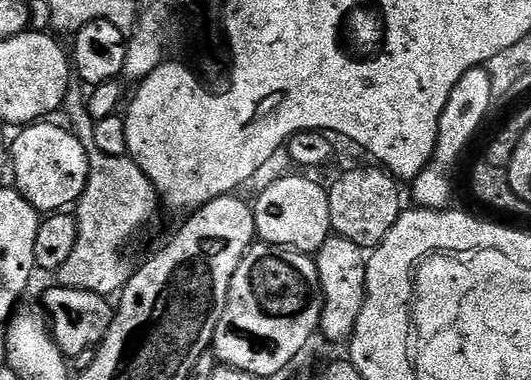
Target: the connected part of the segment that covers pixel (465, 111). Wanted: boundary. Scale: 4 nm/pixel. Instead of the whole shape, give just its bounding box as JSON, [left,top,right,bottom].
[412,68,494,209]

